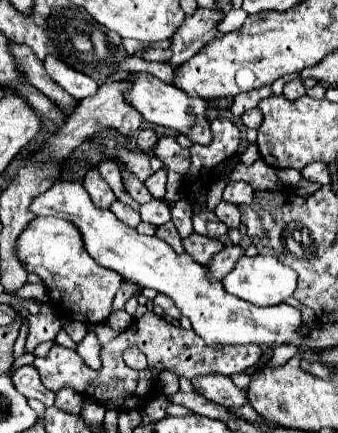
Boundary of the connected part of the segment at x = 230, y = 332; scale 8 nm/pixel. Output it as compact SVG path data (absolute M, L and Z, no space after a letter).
M60 180L56 182L52 188L48 188L44 194L36 196L30 204L30 210L36 216L56 216L56 218L64 218L68 222L72 222L84 240L84 248L86 252L104 268L118 272L124 278L134 280L136 284L140 284L142 288L154 288L160 294L170 296L176 306L180 308L180 312L184 316L190 318L194 332L206 342L206 344L258 344L258 346L280 346L288 340L306 340L306 336L298 334L298 328L302 324L300 312L288 304L276 304L276 306L268 306L268 308L260 308L254 306L250 302L244 302L240 298L232 298L228 292L224 292L224 286L220 286L220 282L210 280L208 278L208 270L196 262L192 262L192 258L188 258L188 254L176 254L164 240L156 238L156 236L142 236L138 234L134 228L128 228L124 222L120 222L110 210L106 208L96 208L94 202L90 200L90 194L86 192L86 188L76 182L76 180Z

